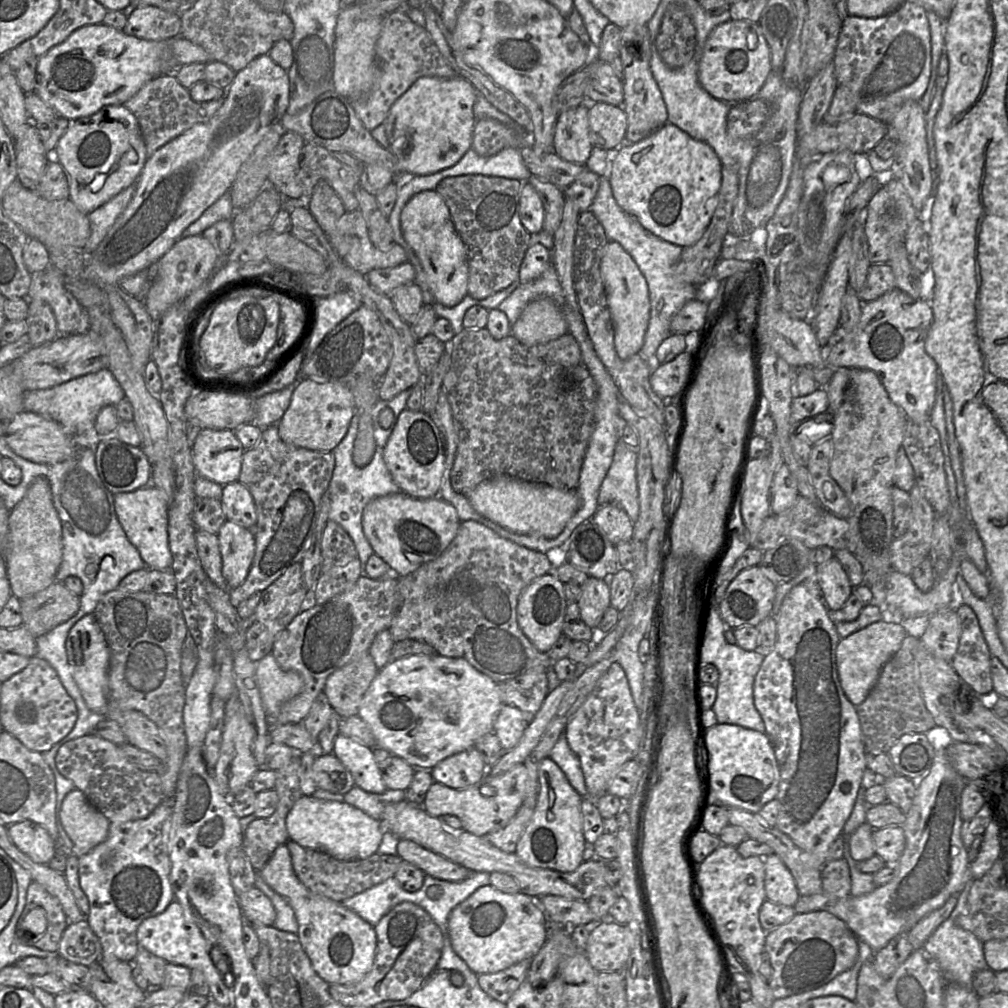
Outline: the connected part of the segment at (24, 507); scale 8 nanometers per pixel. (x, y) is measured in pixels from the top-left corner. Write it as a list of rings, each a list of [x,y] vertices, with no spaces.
[[[38,476],[9,516],[6,570],[12,594],[24,599],[57,581],[56,574],[62,556],[62,524],[53,503],[51,486],[45,476]]]

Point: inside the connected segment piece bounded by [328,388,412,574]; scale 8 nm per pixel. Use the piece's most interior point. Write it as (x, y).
(351, 488)

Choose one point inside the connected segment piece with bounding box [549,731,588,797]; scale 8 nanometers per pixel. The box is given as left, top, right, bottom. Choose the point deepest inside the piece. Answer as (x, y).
(561, 753)

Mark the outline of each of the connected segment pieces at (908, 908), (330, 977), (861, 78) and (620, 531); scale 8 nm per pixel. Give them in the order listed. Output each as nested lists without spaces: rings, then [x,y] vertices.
[[[945,750],[935,751],[929,772],[920,781],[912,806],[906,813],[906,820],[902,825],[906,846],[896,864],[895,877],[889,883],[878,886],[874,891],[862,896],[848,895],[837,899],[829,897],[824,891],[809,896],[800,895],[794,905],[796,913],[827,911],[843,920],[858,940],[866,942],[874,952],[877,952],[895,936],[908,933],[919,920],[942,907],[953,894],[960,894],[966,884],[964,872],[968,869],[967,849],[960,835],[963,822],[960,801],[966,781],[950,765]]]
[[[281,844],[259,871],[262,879],[292,907],[298,921],[298,937],[315,972],[328,984],[353,984],[371,969],[377,947],[374,926],[355,912],[306,888],[297,878],[287,844]]]
[[[905,1],[894,12],[882,17],[847,16],[843,20],[832,63],[838,85],[847,87],[854,98],[856,113],[887,124],[906,101],[922,98],[931,70],[931,36],[926,13],[923,7]]]
[[[617,504],[599,506],[588,521],[594,522],[613,545],[632,540],[634,523],[623,508]]]

